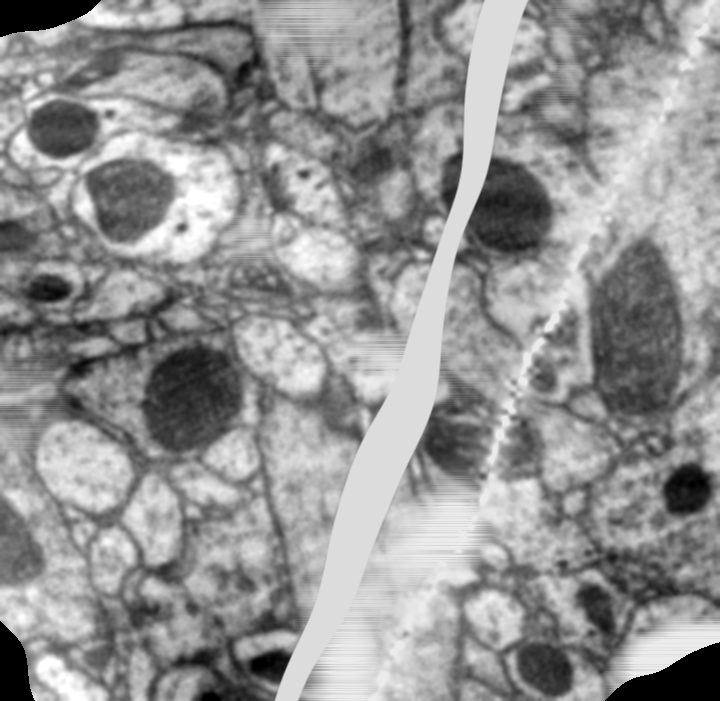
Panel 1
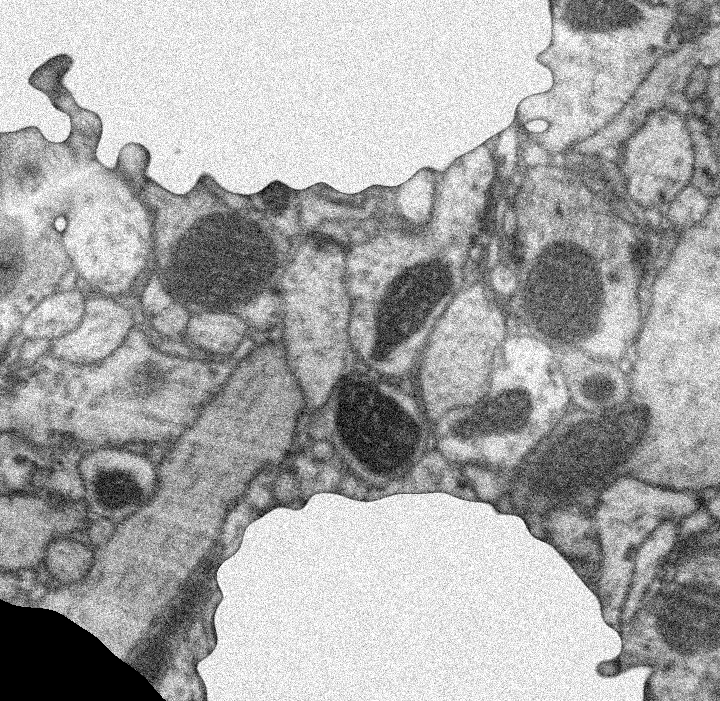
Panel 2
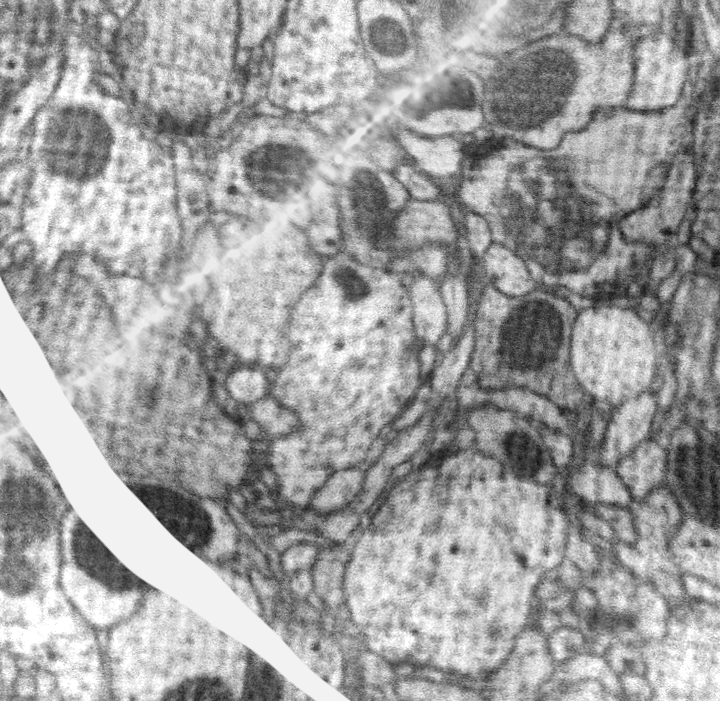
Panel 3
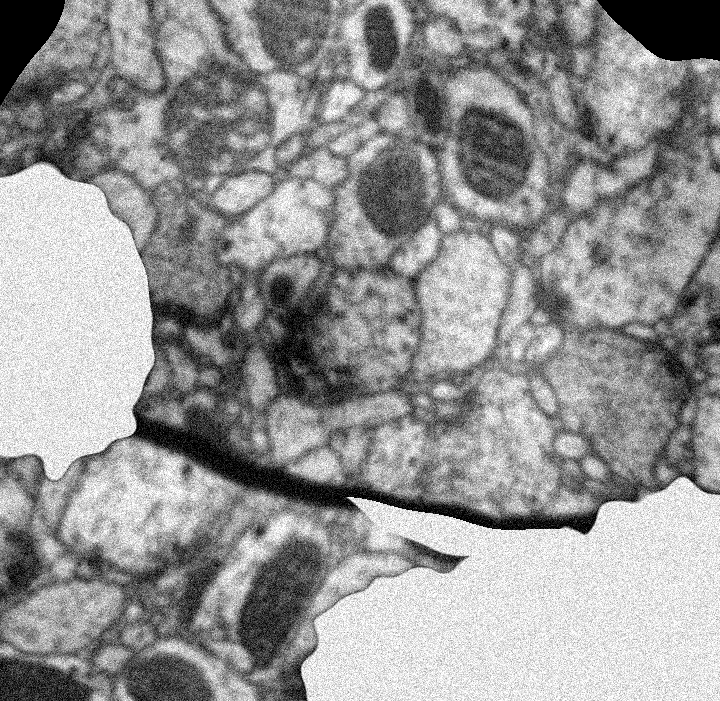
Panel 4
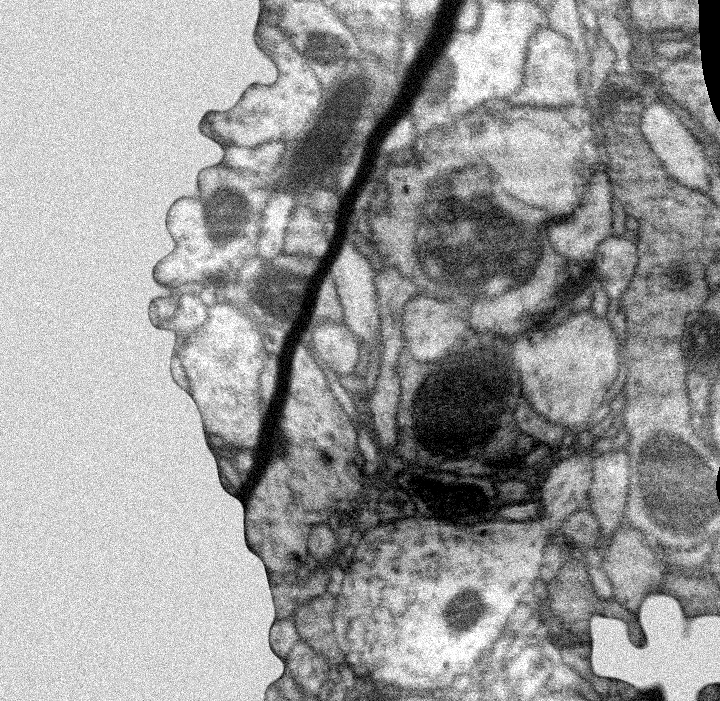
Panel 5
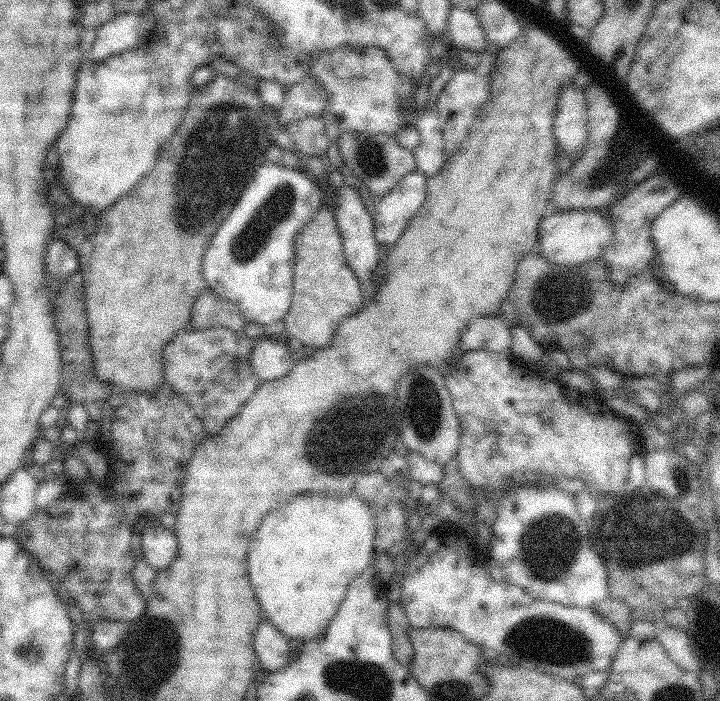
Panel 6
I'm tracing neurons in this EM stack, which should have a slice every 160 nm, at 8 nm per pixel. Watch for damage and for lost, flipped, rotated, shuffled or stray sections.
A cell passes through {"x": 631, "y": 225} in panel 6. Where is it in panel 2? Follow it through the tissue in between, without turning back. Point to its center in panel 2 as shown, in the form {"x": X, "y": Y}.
{"x": 101, "y": 331}

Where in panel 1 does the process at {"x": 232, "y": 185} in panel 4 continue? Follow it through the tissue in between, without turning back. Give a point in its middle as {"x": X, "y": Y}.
{"x": 236, "y": 454}

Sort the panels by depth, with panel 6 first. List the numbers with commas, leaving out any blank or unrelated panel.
6, 1, 2, 5, 3, 4

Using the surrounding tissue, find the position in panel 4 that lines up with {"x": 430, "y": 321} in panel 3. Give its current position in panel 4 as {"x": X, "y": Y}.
{"x": 291, "y": 278}

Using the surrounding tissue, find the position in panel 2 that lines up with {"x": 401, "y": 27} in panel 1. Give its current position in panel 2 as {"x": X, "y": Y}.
{"x": 620, "y": 109}

